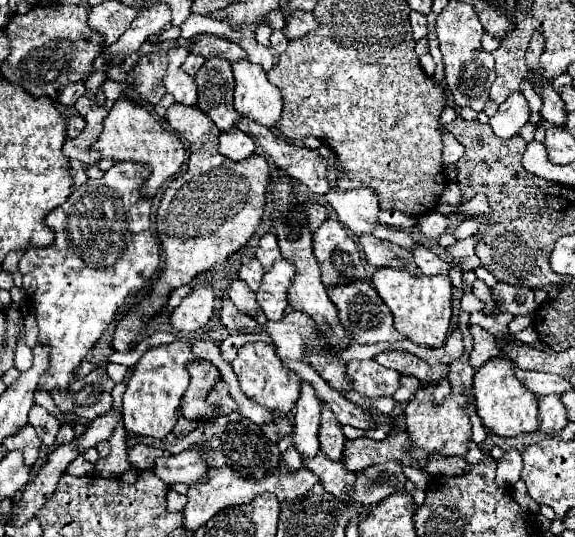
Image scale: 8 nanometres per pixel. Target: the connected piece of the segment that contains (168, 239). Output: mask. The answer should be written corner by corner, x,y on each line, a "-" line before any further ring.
173,104
167,110
167,122
189,142
191,154
187,172
167,186
161,206
157,210
157,236
165,250
163,270
153,284
147,298
135,304
127,316
119,320
113,336
113,348
117,352
133,350
137,336
153,324
153,318
167,306
171,292
183,284
189,284
199,274
221,266
231,254
235,254
255,234
265,208
265,192
269,186
269,166
259,154
249,160
233,162
217,152
219,130
217,126
197,110
197,106

